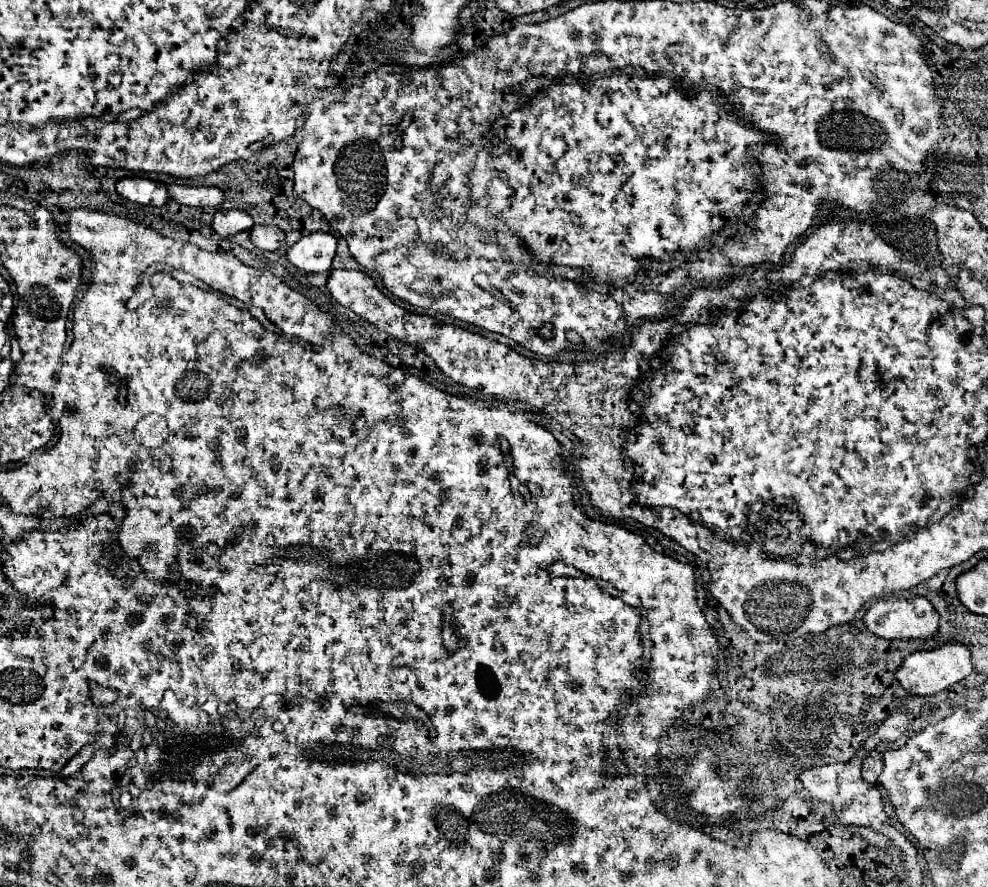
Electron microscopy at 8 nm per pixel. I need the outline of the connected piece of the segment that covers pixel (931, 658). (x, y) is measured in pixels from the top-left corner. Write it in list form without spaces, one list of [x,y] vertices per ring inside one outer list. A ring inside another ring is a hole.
[[[945,644],[941,648],[935,648],[935,650],[919,650],[919,652],[913,652],[909,654],[903,664],[899,666],[899,670],[895,672],[897,676],[897,682],[909,692],[909,694],[915,694],[915,696],[929,696],[929,694],[937,694],[941,690],[947,690],[949,686],[961,682],[963,678],[967,678],[971,674],[971,656],[969,656],[969,650],[967,646],[963,644]]]

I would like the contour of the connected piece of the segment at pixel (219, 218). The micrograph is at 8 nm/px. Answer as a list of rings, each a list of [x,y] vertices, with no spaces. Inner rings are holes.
[[[219,210],[211,222],[213,230],[221,236],[235,236],[253,228],[253,218],[241,210]]]

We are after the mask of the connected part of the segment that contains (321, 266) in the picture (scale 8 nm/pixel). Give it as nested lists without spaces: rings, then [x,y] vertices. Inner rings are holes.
[[[315,232],[297,240],[289,250],[287,258],[293,266],[305,272],[327,272],[331,268],[337,250],[337,238],[327,232]]]

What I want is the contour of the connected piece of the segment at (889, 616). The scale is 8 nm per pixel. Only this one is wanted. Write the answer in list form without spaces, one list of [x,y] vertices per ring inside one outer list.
[[[889,596],[883,600],[877,600],[865,614],[863,618],[865,626],[887,640],[911,640],[911,638],[933,638],[939,628],[939,614],[931,606],[931,602],[923,596],[913,596],[913,598],[899,598],[899,596]]]

